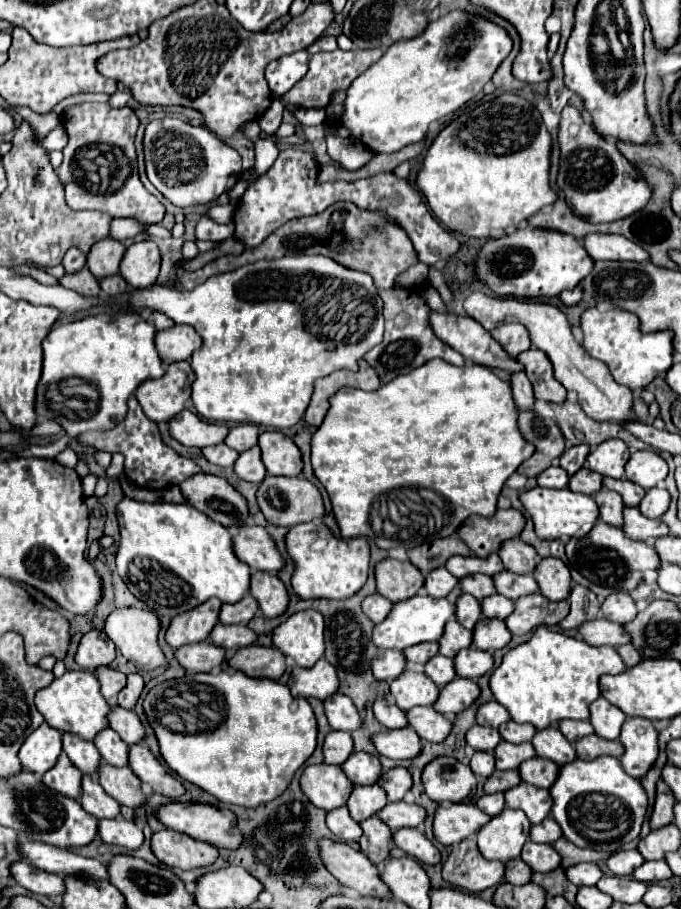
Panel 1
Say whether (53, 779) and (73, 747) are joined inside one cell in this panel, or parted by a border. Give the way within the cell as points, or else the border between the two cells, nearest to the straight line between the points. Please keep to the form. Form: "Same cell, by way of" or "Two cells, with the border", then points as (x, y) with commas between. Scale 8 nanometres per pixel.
Two cells, with the border (62, 753), (65, 753), (69, 760), (84, 775)

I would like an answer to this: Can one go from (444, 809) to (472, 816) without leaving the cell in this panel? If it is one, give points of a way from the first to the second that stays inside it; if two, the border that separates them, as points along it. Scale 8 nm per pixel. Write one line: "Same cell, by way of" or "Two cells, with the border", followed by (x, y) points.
Same cell, by way of (458, 812)

